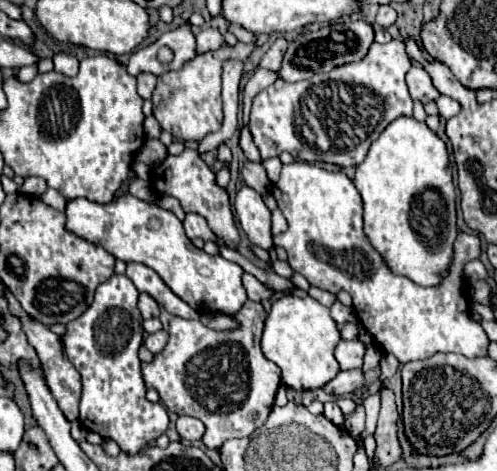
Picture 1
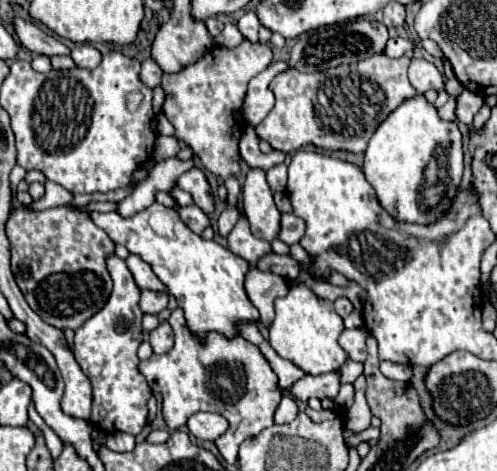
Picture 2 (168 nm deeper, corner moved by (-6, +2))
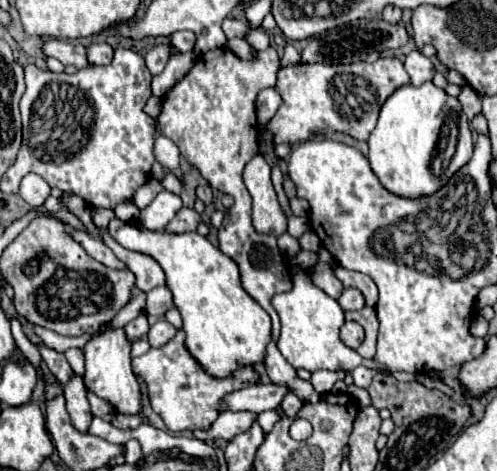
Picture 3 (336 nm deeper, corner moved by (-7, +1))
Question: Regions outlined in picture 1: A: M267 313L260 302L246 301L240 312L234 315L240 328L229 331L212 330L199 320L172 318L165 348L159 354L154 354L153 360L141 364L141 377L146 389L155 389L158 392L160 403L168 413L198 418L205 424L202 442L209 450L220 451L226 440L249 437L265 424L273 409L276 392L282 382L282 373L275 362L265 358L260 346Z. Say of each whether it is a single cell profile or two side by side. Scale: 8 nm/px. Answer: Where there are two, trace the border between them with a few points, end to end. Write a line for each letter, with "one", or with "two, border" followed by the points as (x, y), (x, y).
A: one

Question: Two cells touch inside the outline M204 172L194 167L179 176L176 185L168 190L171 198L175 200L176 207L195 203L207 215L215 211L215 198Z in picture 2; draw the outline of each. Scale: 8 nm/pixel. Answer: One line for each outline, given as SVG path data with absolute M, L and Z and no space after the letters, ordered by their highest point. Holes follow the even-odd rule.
M197 167L191 168L179 176L176 185L181 190L188 192L193 198L193 203L209 215L215 211L216 202L204 172Z
M173 185L168 192L169 195L171 195L171 198L175 200L176 207L185 207L189 206L190 204L194 204L193 198L190 196L190 194L181 190L181 188L177 187L177 185Z

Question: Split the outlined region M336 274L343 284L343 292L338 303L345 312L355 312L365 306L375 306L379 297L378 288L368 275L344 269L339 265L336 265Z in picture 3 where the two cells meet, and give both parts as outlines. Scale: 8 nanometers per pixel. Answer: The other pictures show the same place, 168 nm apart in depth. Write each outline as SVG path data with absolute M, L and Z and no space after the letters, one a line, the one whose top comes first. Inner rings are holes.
M336 265L336 274L341 284L343 284L343 288L360 290L365 297L366 306L375 306L379 297L378 288L368 275L344 269L339 265Z
M343 288L338 303L345 312L355 312L355 310L363 309L366 306L364 295L360 290L354 288Z

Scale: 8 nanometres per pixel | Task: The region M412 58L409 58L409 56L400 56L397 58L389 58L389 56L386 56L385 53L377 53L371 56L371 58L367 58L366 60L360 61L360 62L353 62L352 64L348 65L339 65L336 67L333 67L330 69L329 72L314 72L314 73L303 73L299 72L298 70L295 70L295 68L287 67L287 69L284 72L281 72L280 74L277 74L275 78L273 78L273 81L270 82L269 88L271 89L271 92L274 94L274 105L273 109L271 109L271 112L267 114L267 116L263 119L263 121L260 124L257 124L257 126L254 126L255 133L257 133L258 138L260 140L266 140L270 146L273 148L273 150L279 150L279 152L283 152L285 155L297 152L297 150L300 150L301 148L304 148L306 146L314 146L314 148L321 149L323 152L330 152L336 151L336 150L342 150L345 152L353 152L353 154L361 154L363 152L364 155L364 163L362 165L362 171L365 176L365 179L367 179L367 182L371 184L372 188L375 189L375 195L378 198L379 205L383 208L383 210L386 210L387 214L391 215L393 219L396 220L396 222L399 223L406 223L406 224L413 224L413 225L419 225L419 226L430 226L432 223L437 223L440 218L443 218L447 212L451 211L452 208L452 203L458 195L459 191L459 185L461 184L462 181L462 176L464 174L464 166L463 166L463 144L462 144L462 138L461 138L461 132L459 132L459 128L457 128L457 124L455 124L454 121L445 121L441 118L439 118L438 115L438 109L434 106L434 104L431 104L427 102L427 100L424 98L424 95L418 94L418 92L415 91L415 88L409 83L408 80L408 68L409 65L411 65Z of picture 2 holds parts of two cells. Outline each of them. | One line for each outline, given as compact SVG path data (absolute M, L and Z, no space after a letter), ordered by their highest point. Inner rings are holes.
M377 53L360 62L333 67L326 73L303 73L287 67L270 82L269 88L274 94L273 109L260 124L254 126L255 133L260 140L266 140L273 150L279 150L285 155L292 155L308 145L327 153L331 150L342 150L353 154L365 153L368 142L379 125L402 102L418 94L408 80L411 61L412 58L406 55L389 58L385 53Z
M416 94L393 110L369 140L362 171L367 182L375 189L379 205L396 222L430 226L451 211L464 174L463 144L461 132L457 127L454 121L439 118L438 109L434 104L427 102L424 95Z

